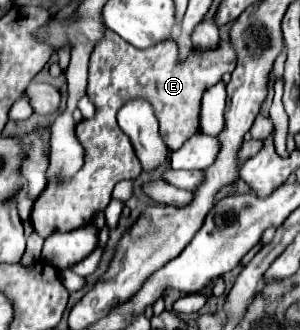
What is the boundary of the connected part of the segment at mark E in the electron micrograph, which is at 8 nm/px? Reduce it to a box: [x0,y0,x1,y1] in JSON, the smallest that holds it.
[30,30,236,238]

